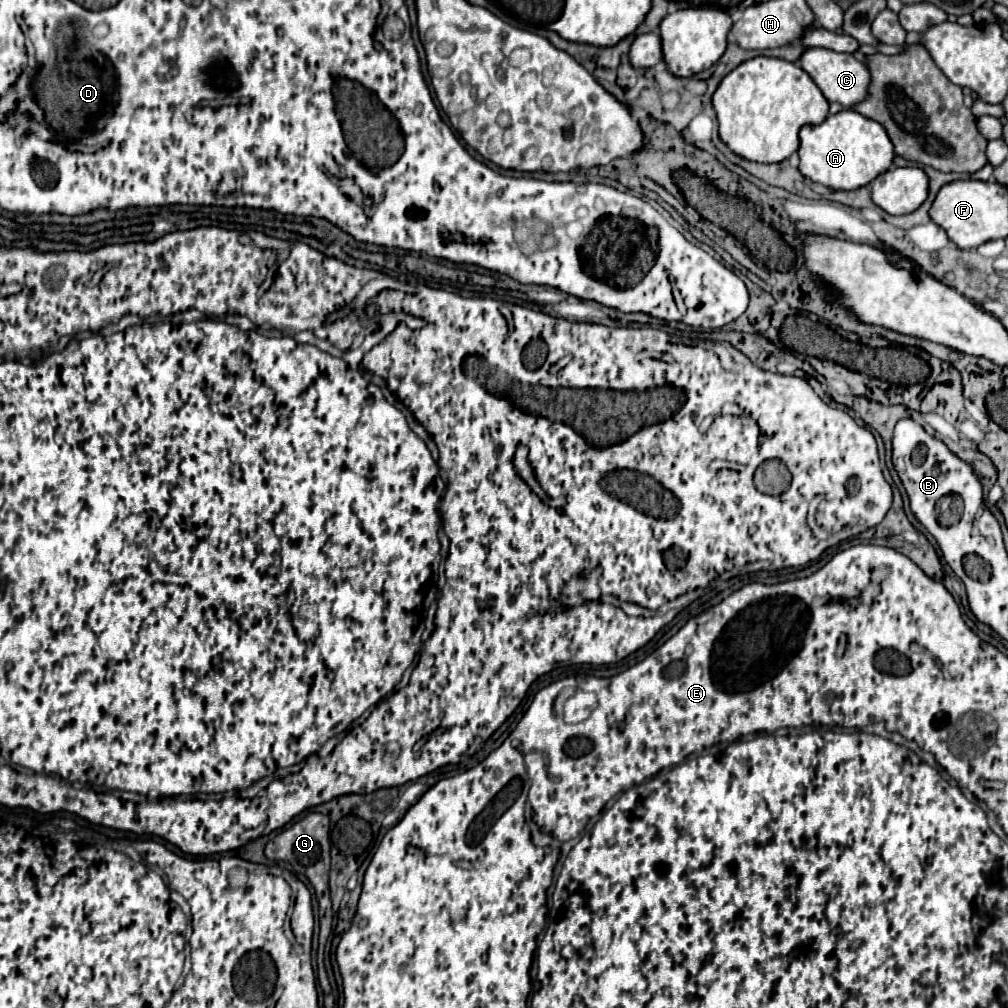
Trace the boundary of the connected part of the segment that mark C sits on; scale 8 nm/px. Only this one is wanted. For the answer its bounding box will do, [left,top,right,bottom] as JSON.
[798,48,870,108]

